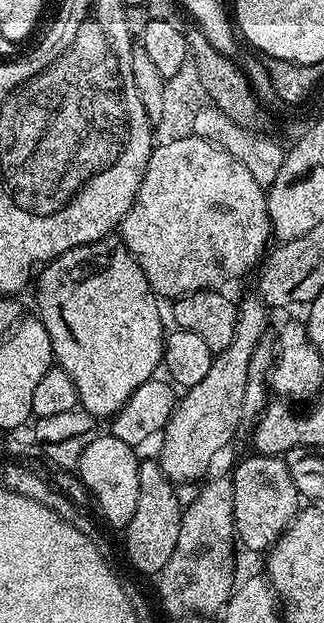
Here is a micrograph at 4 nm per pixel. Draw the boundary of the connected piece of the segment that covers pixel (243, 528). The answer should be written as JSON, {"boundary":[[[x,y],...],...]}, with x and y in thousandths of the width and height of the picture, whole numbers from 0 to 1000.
{"boundary":[[[772,729],[775,732],[762,732],[750,740],[741,742],[738,746],[725,751],[725,759],[710,759],[707,769],[713,772],[713,785],[719,787],[719,831],[725,833],[725,859],[731,862],[735,872],[741,875],[750,873],[765,880],[775,886],[802,886],[802,889],[821,888],[843,875],[849,875],[852,868],[867,864],[867,857],[901,841],[910,835],[910,828],[923,820],[929,820],[929,798],[923,788],[917,787],[917,780],[904,774],[904,767],[892,761],[892,748],[886,746],[883,737],[873,732],[806,732],[796,729]]]}

